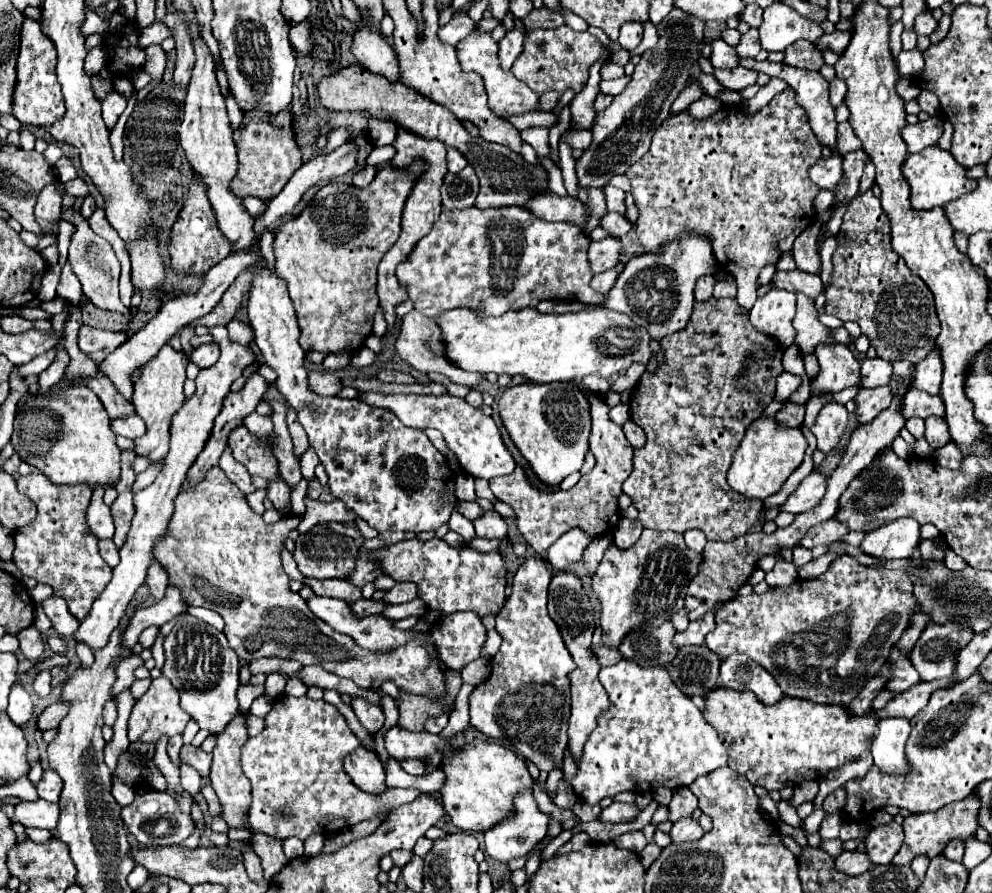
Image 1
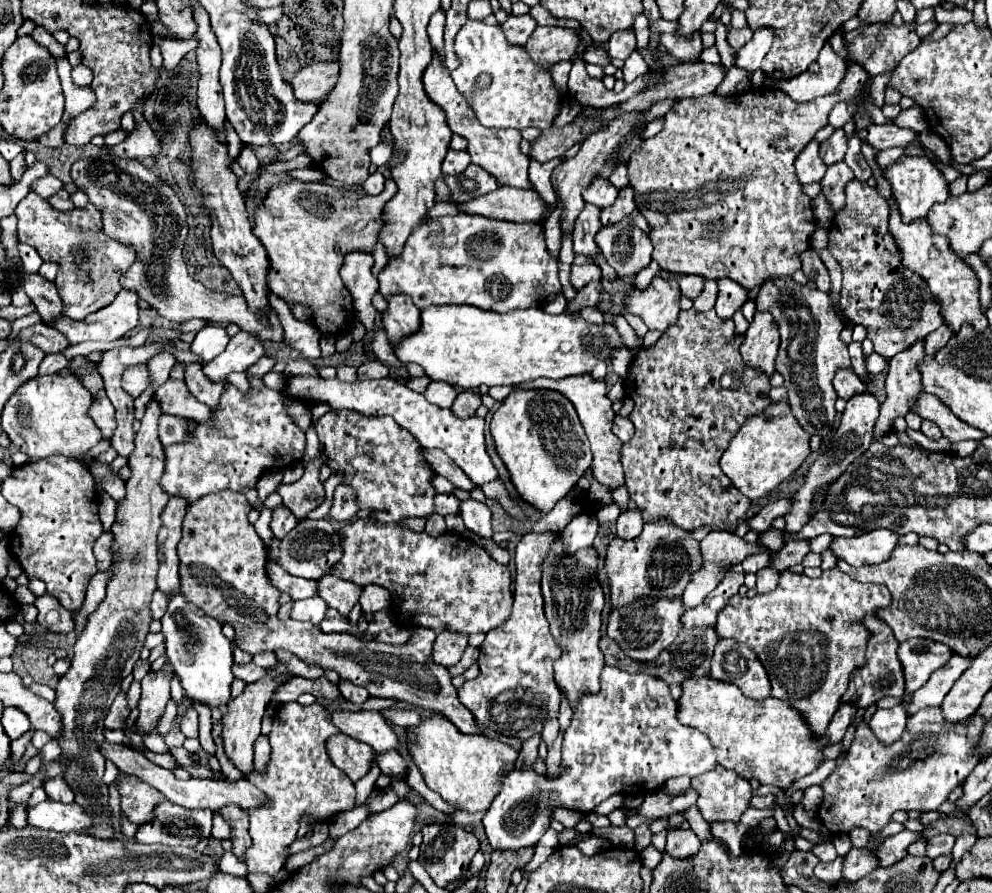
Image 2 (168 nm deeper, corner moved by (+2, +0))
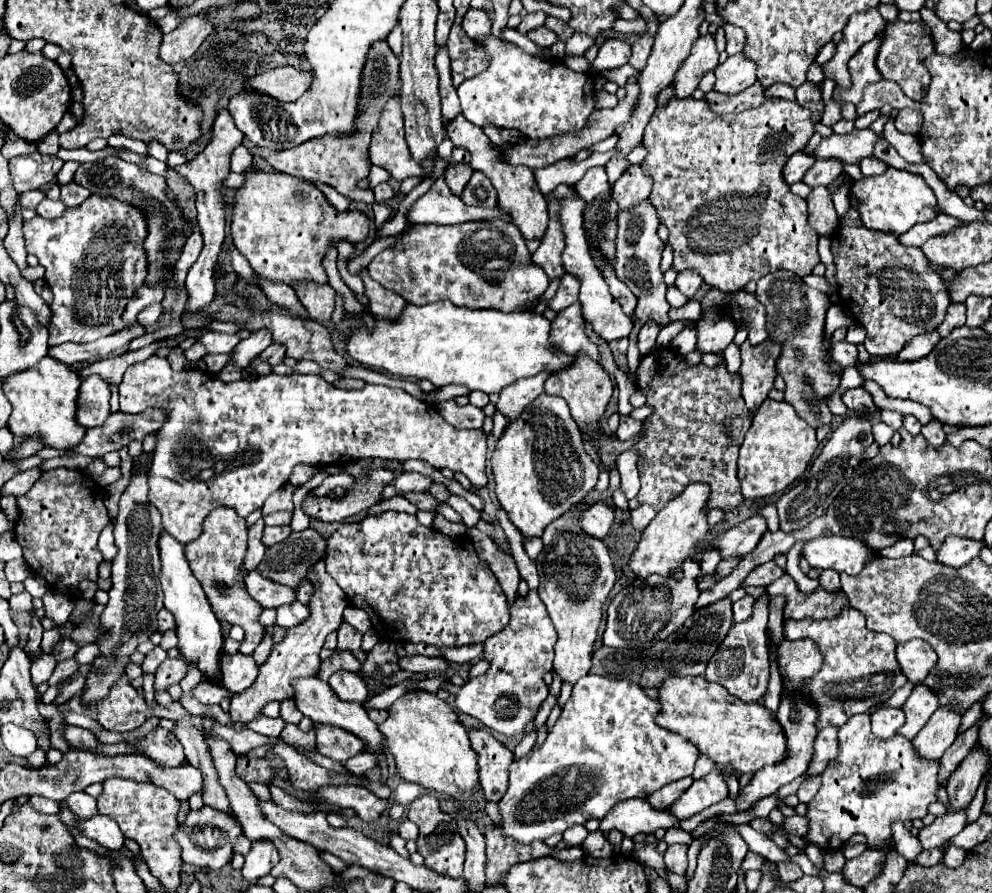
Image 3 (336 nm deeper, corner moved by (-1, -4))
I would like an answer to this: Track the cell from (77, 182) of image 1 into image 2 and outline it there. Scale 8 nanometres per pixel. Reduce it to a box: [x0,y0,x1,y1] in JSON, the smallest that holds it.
[30,174,64,198]

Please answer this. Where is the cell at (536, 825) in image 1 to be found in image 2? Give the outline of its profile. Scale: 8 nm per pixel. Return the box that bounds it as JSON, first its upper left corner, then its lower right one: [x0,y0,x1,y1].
[482,666,718,850]

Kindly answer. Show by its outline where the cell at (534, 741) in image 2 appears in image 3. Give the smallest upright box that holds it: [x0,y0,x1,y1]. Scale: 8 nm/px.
[534,693,558,731]

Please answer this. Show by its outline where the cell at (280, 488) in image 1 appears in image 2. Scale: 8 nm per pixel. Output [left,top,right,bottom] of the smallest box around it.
[270,504,298,540]

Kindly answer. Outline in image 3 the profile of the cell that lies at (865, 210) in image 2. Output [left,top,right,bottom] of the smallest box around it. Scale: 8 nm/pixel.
[833,210,949,358]

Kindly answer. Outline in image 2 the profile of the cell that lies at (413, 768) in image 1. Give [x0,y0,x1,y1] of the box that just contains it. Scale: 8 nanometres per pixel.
[376,750,408,778]

